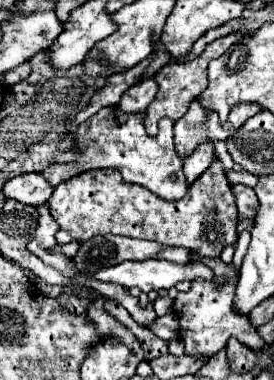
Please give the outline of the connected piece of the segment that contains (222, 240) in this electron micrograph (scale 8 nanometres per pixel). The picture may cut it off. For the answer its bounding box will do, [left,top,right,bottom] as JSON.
[48,160,238,258]

